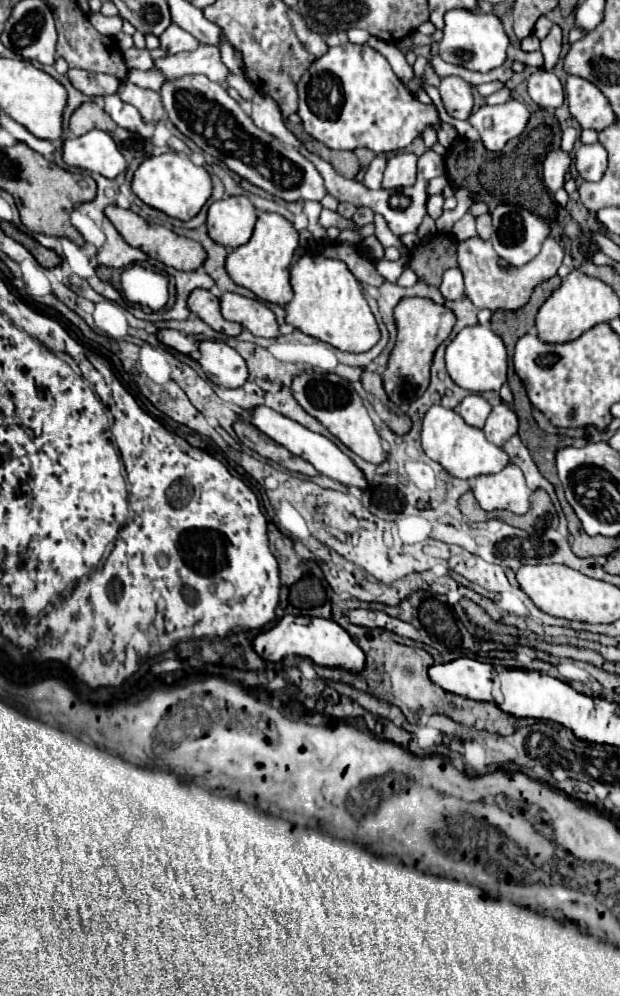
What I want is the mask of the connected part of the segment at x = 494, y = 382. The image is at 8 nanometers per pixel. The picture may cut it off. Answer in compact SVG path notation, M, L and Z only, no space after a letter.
M482 325L464 327L446 347L444 361L446 361L446 369L452 381L472 393L498 391L506 383L506 371L508 371L506 347L502 339L488 327L482 327Z

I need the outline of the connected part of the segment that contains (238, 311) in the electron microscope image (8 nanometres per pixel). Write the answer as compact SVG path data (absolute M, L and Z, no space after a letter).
M236 293L220 295L220 313L224 319L240 323L246 331L258 337L278 337L274 313L258 299L246 299Z

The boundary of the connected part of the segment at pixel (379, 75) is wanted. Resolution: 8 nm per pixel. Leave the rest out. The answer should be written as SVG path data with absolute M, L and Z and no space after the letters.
M338 45L330 47L320 59L316 59L300 77L298 85L298 117L302 121L302 127L308 135L312 135L316 141L324 143L330 149L356 149L366 147L374 153L388 153L388 151L400 151L408 147L416 137L424 133L424 129L440 129L438 123L438 109L434 105L420 103L406 85L394 75L390 63L384 55L380 55L370 45Z

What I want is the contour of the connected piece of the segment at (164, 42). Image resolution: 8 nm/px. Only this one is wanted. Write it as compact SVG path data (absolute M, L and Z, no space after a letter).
M172 23L158 39L160 39L160 49L166 51L168 55L176 55L182 51L194 51L200 45L188 31L182 31L176 23Z

